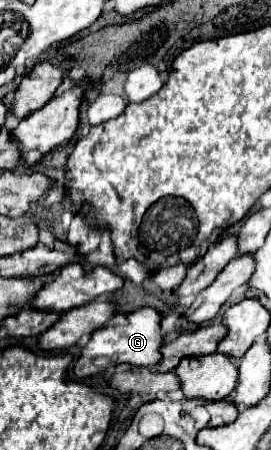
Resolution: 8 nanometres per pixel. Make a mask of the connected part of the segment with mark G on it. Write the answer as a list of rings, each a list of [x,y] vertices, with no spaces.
[[[141,307],[135,309],[127,315],[127,323],[125,325],[115,325],[115,327],[101,327],[97,329],[89,343],[81,349],[79,359],[75,361],[73,373],[75,377],[83,379],[83,377],[91,377],[99,371],[99,367],[95,367],[91,361],[93,357],[109,357],[111,365],[117,363],[129,363],[129,365],[139,365],[139,367],[155,367],[159,363],[159,347],[163,343],[163,335],[161,335],[161,317],[155,309],[151,307]]]

